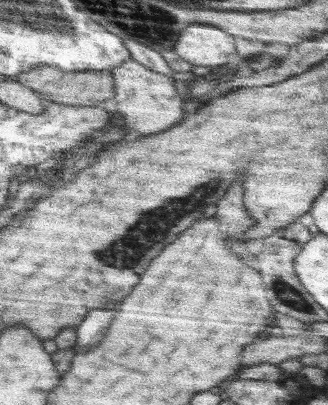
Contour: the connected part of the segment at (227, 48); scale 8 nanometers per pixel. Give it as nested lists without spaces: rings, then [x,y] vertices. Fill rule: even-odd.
[[[192,24],[180,31],[172,51],[194,66],[222,66],[228,63],[230,54],[236,53],[235,40],[225,30],[209,24]]]

